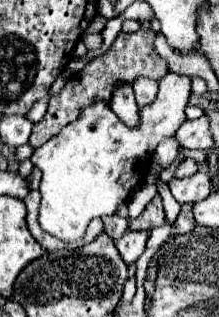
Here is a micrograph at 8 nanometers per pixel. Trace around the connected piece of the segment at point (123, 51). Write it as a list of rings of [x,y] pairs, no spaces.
[[[140,29],[136,33],[122,33],[120,31],[118,37],[114,39],[114,43],[110,45],[110,49],[104,55],[94,57],[90,61],[90,65],[86,65],[80,73],[72,75],[72,79],[66,83],[66,87],[58,95],[54,95],[50,99],[48,111],[46,111],[44,119],[38,121],[38,123],[34,123],[34,129],[32,129],[32,135],[30,135],[28,143],[34,149],[38,149],[50,137],[54,137],[56,133],[60,133],[62,127],[66,127],[68,123],[72,123],[74,119],[78,119],[80,111],[84,107],[88,107],[94,99],[110,101],[116,81],[128,81],[128,83],[132,83],[136,77],[160,79],[166,71],[168,71],[166,61],[154,53],[154,33],[152,31],[148,31],[148,29]]]

